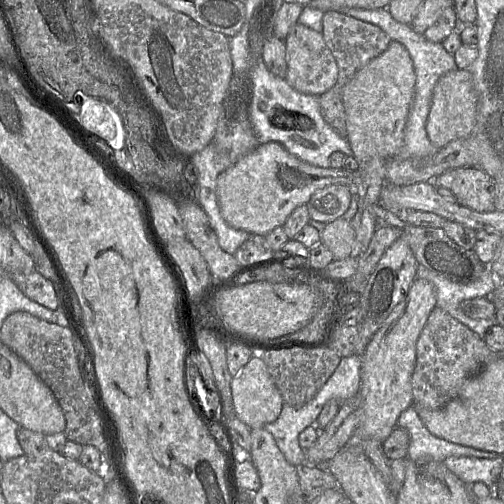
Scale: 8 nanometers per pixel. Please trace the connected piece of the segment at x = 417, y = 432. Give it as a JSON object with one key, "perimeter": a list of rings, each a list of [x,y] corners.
{"perimeter":[[[413,406],[405,409],[399,416],[397,427],[407,430],[410,436],[407,457],[418,463],[431,461],[444,462],[449,457],[497,458],[498,453],[479,450],[448,442],[434,436],[423,424]]]}

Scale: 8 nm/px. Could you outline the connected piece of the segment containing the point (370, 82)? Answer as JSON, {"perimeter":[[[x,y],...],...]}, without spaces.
{"perimeter":[[[391,41],[388,48],[360,69],[345,85],[343,90],[343,105],[346,115],[348,141],[353,151],[353,157],[359,163],[367,163],[375,157],[397,157],[404,144],[404,129],[407,117],[414,99],[416,74],[412,59],[406,48]]]}

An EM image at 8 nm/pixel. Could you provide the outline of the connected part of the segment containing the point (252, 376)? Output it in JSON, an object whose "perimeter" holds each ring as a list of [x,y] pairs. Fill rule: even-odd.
{"perimeter":[[[255,355],[232,378],[231,392],[236,416],[249,428],[261,428],[265,424],[274,422],[283,408],[280,391],[269,375],[261,356]]]}

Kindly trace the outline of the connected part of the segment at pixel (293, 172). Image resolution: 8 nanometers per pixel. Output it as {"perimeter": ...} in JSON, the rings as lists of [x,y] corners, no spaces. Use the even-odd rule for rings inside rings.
{"perimeter":[[[278,142],[258,145],[250,153],[243,156],[235,164],[224,170],[217,179],[217,198],[222,217],[229,226],[253,235],[266,236],[276,227],[283,226],[295,208],[306,205],[311,196],[318,190],[332,185],[343,184],[354,187],[359,181],[359,170],[346,171],[342,168],[321,168],[311,165],[289,153]]]}

